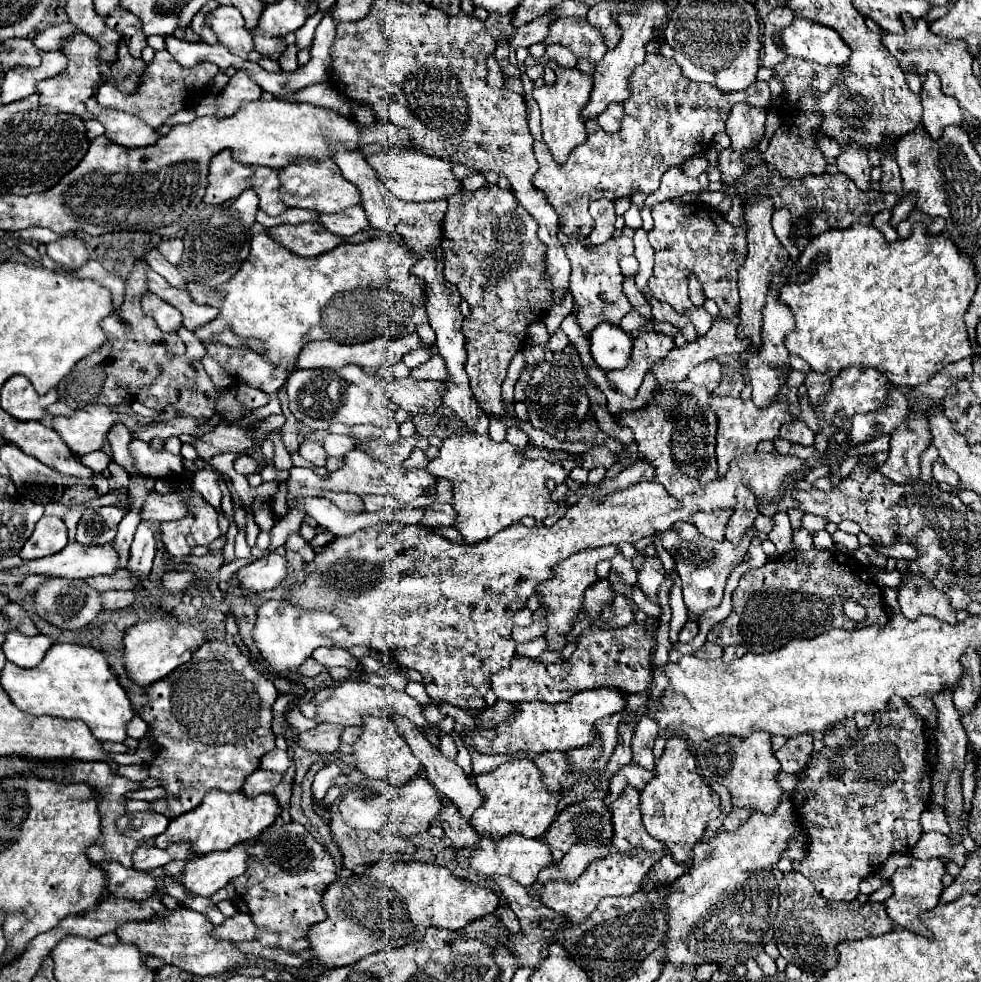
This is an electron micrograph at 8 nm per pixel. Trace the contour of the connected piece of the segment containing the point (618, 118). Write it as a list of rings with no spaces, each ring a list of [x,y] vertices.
[[[614,103],[614,105],[608,105],[608,109],[604,113],[600,113],[600,117],[596,121],[604,131],[616,133],[622,125],[622,119],[624,119],[624,107],[620,103]]]

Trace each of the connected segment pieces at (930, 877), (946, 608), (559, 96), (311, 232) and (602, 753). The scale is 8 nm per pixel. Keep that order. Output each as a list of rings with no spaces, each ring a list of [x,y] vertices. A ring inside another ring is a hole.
[[[914,859],[910,867],[896,869],[896,873],[890,879],[892,887],[894,887],[894,893],[888,901],[884,901],[884,907],[886,907],[888,915],[894,919],[896,925],[900,925],[908,931],[920,933],[924,937],[928,935],[928,929],[922,923],[920,913],[930,911],[940,903],[940,895],[942,895],[942,889],[944,889],[944,883],[942,883],[944,873],[946,873],[946,869],[944,869],[942,859],[926,859],[926,861],[924,859]]]
[[[898,561],[898,571],[902,573],[902,583],[898,591],[898,603],[910,621],[918,615],[934,615],[950,625],[956,625],[956,609],[952,609],[948,595],[932,587],[932,581],[924,573],[912,573],[908,561]]]
[[[556,67],[556,81],[552,85],[542,85],[540,89],[534,89],[532,97],[540,105],[542,113],[542,137],[548,149],[552,151],[556,163],[566,163],[570,153],[586,141],[586,129],[584,121],[580,117],[582,107],[588,103],[592,91],[592,77],[586,73],[580,73],[578,67]]]
[[[302,223],[302,225],[278,225],[268,229],[268,233],[286,249],[290,249],[296,255],[302,257],[314,257],[322,255],[338,245],[344,243],[342,237],[336,237],[334,233],[328,233],[318,223]]]
[[[618,713],[614,717],[606,717],[604,723],[598,727],[600,735],[598,739],[584,749],[572,749],[566,753],[572,767],[578,771],[604,771],[610,755],[616,747],[616,725],[624,717],[624,713]]]

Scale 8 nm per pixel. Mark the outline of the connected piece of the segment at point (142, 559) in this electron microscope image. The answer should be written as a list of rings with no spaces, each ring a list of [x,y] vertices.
[[[140,521],[132,547],[130,547],[130,561],[128,569],[136,573],[140,579],[150,575],[152,569],[152,559],[156,555],[156,537],[154,537],[154,527],[150,521]]]

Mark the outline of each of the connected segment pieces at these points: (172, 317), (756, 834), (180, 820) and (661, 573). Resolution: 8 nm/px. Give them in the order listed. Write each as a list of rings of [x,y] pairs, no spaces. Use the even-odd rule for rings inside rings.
[[[146,293],[142,297],[142,309],[148,317],[152,317],[156,321],[156,325],[164,333],[178,333],[178,329],[182,327],[180,311],[176,307],[168,305],[166,301],[162,301],[160,297],[156,297],[154,293]]]
[[[782,799],[774,815],[752,813],[736,831],[718,831],[716,837],[694,845],[694,865],[668,895],[668,935],[664,961],[738,965],[756,959],[774,937],[776,893],[782,873],[776,863],[794,833],[794,807]]]
[[[212,789],[206,793],[204,801],[194,809],[194,811],[188,811],[176,819],[172,819],[168,823],[168,829],[164,833],[160,833],[160,837],[154,839],[156,847],[168,847],[170,843],[190,843],[190,849],[196,853],[196,855],[204,855],[204,853],[210,853],[210,851],[216,851],[216,849],[230,849],[238,843],[244,843],[244,841],[250,841],[250,839],[256,839],[266,827],[272,825],[274,817],[280,813],[280,805],[278,801],[274,799],[274,795],[258,795],[254,799],[248,799],[244,793],[224,793],[220,789]]]
[[[644,557],[644,563],[638,569],[638,585],[640,585],[640,589],[644,589],[644,593],[652,601],[658,601],[656,593],[662,585],[664,577],[666,577],[666,569],[664,569],[662,561],[658,557]]]

